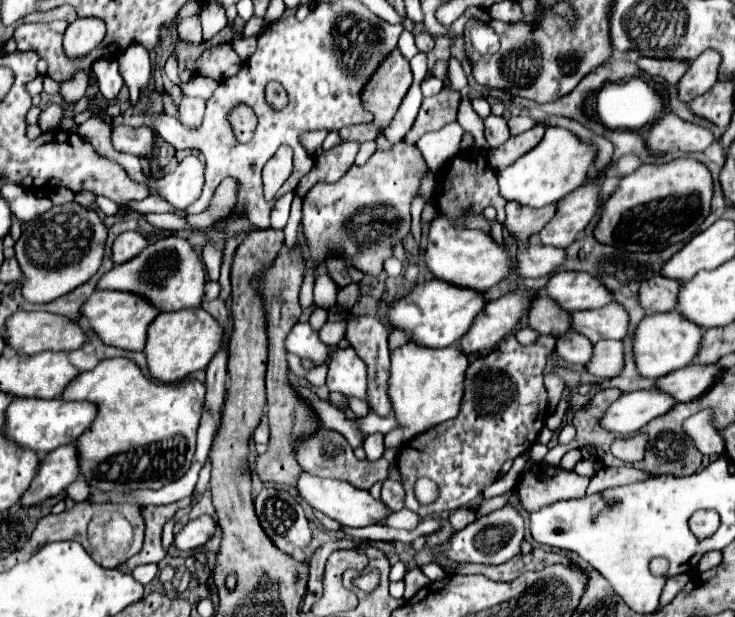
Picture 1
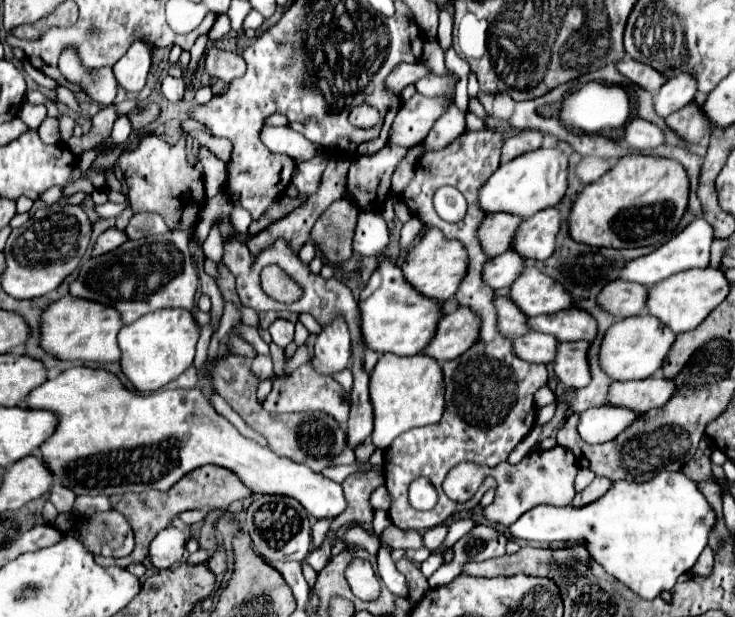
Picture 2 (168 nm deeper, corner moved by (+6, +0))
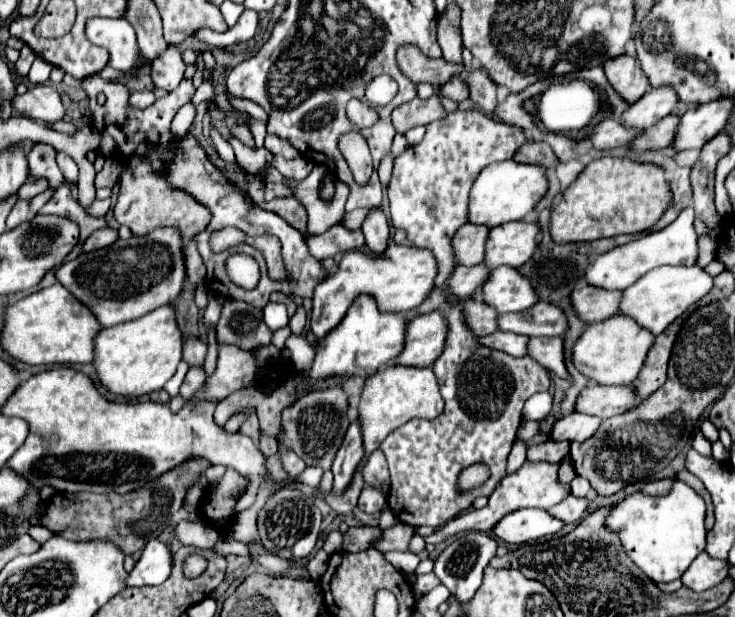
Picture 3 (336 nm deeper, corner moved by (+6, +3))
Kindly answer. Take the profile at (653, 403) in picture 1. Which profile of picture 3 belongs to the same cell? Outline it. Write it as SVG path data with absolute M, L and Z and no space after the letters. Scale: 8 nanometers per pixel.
M570 413L568 417L562 417L554 421L548 439L550 441L586 441L594 431L598 431L600 419L582 415L582 413Z

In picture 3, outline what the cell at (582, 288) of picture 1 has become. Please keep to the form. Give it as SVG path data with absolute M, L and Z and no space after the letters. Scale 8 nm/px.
M512 267L494 269L484 281L480 297L486 305L494 307L496 313L522 311L522 307L530 307L530 303L538 301L534 287L530 287L530 283L526 283L526 279Z

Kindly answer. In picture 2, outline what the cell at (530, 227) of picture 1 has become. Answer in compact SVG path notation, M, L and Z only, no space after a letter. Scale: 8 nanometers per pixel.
M508 212L488 214L488 218L484 218L484 222L480 226L480 242L482 242L482 248L486 250L486 254L490 258L494 258L494 256L510 250L514 244L514 238L516 238L516 230L520 228L522 222L524 222L524 218L520 218L516 214L508 214Z

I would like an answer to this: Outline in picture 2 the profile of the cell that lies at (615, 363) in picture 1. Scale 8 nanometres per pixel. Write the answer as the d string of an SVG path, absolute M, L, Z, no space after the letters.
M560 342L554 360L554 372L562 384L568 388L584 388L590 384L590 364L588 364L588 342Z

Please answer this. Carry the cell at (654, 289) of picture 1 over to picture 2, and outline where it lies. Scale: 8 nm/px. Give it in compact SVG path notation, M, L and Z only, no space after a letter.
M616 280L604 286L604 290L598 296L598 302L612 312L616 320L626 316L636 316L646 310L648 302L648 288L638 282L628 280Z

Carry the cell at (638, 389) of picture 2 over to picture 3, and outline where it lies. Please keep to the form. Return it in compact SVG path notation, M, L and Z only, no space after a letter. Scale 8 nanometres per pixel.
M588 383L578 395L574 411L608 419L620 415L622 411L632 409L634 405L636 405L636 395L632 387L618 387L618 385L606 387L606 385Z

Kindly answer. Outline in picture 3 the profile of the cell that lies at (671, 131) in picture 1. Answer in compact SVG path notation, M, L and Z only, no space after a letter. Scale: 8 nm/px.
M602 119L594 131L588 135L588 141L592 143L594 149L614 149L614 147L626 147L630 139L634 139L638 131L626 131L618 119Z

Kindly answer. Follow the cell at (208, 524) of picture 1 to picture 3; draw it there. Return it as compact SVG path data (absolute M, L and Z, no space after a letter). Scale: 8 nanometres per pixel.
M154 539L150 541L136 567L128 573L126 587L146 587L146 585L160 585L172 569L172 549L168 543Z

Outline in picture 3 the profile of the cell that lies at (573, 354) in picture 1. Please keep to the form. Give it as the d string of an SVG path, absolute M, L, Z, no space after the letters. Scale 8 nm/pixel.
M496 331L492 335L478 337L478 343L488 347L488 349L504 351L504 353L514 355L514 357L524 357L526 355L526 337L522 337L522 335L510 335L510 333Z

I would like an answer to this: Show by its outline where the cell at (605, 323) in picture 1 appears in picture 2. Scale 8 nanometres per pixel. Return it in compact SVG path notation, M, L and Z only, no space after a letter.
M570 308L570 310L560 310L558 314L528 318L528 324L536 332L552 334L558 340L566 342L576 342L576 340L592 342L598 332L596 318L582 308Z

